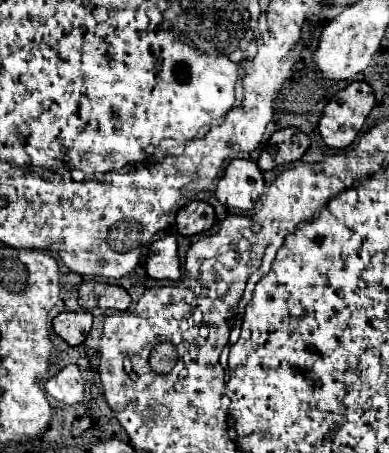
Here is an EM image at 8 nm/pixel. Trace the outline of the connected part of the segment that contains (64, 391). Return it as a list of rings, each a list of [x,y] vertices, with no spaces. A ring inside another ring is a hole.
[[[76,364],[64,366],[54,378],[46,380],[46,392],[64,402],[64,404],[78,404],[84,400],[84,376]]]

